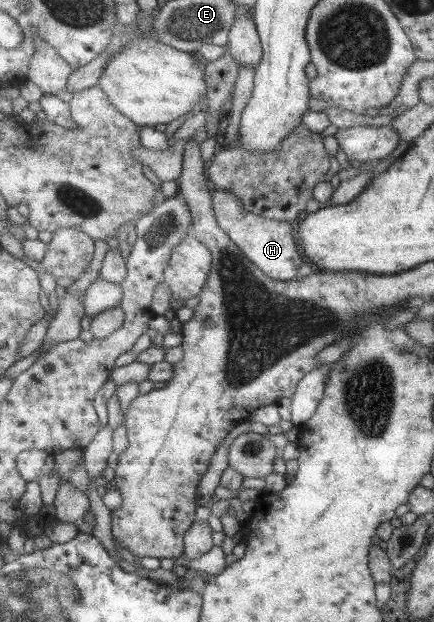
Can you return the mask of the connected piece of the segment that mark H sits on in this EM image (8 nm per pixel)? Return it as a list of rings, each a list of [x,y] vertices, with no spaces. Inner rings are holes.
[[[212,187],[212,197],[214,213],[220,227],[252,263],[271,279],[278,281],[296,279],[298,268],[305,260],[301,248],[292,235],[291,221],[276,221],[254,215],[244,209],[241,201],[233,193],[217,187]]]

